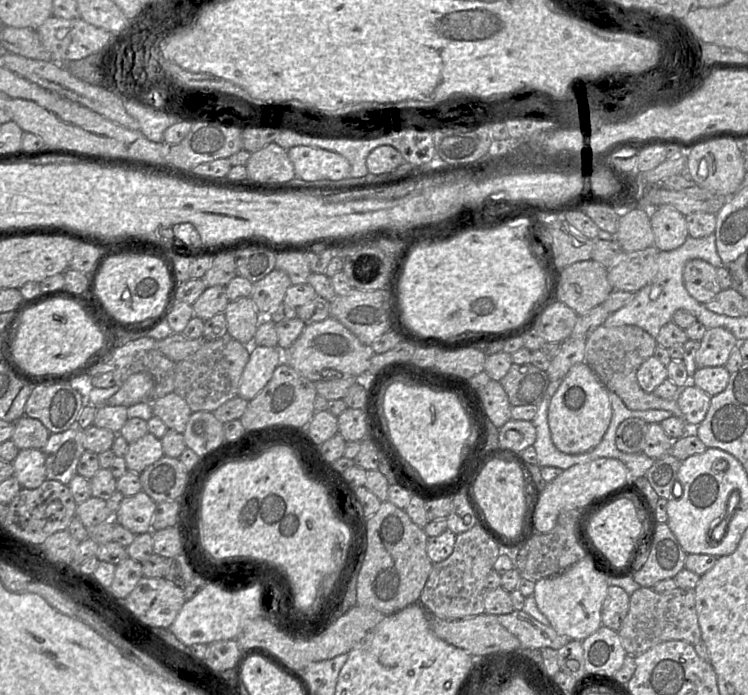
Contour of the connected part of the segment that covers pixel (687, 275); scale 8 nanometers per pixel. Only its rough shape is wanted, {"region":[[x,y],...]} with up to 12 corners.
{"region":[[687,261],[683,282],[703,304],[721,291],[717,268]]}

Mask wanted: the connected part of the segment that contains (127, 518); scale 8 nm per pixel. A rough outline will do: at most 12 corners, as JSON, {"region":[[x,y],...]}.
{"region":[[143,490],[125,496],[113,520],[151,532],[157,504]]}

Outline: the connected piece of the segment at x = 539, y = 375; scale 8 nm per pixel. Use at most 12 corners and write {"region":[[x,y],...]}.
{"region":[[512,363],[499,382],[511,406],[539,405],[549,377]]}

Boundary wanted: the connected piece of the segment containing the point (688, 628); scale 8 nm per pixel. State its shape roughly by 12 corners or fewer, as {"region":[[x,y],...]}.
{"region":[[640,587],[618,634],[632,656],[702,639],[694,589]]}

